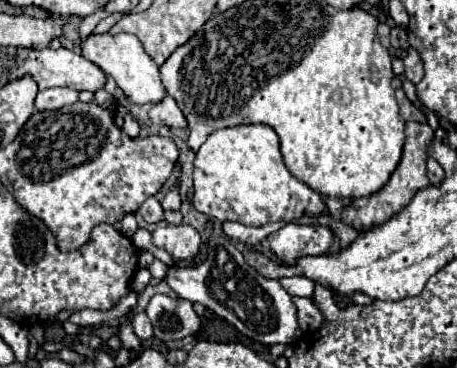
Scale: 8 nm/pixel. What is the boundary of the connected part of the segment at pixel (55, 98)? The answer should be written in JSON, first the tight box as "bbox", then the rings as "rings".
{"bbox":[35,87,79,111],"rings":[[[53,87],[53,89],[43,89],[39,91],[37,99],[35,99],[35,107],[37,111],[45,111],[45,109],[61,109],[63,105],[71,105],[75,103],[79,97],[79,93],[75,89],[69,87]]]}

